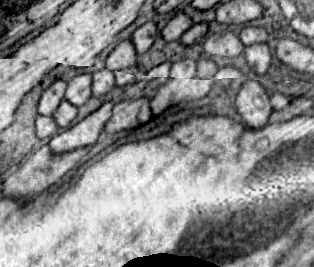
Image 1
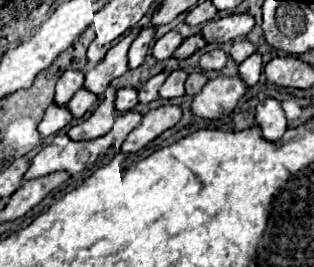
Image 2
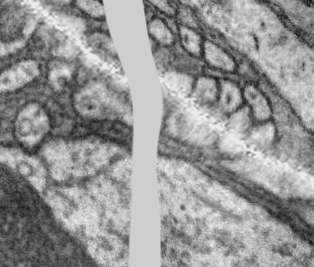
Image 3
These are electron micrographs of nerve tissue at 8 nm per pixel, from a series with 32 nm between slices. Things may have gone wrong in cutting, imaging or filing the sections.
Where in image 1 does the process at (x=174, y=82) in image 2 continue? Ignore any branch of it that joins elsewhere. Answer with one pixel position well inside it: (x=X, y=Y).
(x=182, y=71)

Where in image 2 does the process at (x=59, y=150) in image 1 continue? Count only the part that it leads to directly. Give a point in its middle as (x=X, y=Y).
(x=103, y=121)

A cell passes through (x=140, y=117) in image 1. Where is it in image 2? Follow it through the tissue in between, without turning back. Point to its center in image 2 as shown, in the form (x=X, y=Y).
(x=151, y=125)

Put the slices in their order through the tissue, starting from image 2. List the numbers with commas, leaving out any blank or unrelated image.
2, 3, 1

